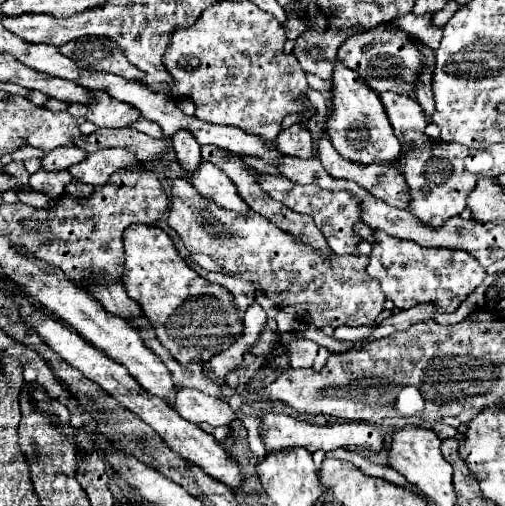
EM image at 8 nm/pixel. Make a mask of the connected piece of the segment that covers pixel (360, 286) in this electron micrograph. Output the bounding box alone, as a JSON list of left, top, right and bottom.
[167,177,385,329]

